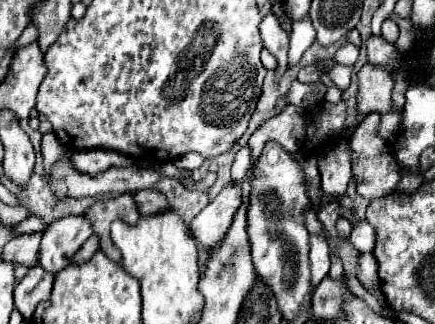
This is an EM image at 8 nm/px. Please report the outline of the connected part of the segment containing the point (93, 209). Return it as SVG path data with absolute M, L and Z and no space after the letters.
M121 194L111 200L99 200L91 204L83 216L91 222L93 234L99 238L101 252L105 252L113 262L121 262L121 254L109 236L109 226L113 220L123 220L127 224L139 222L141 216L135 206L133 194Z

